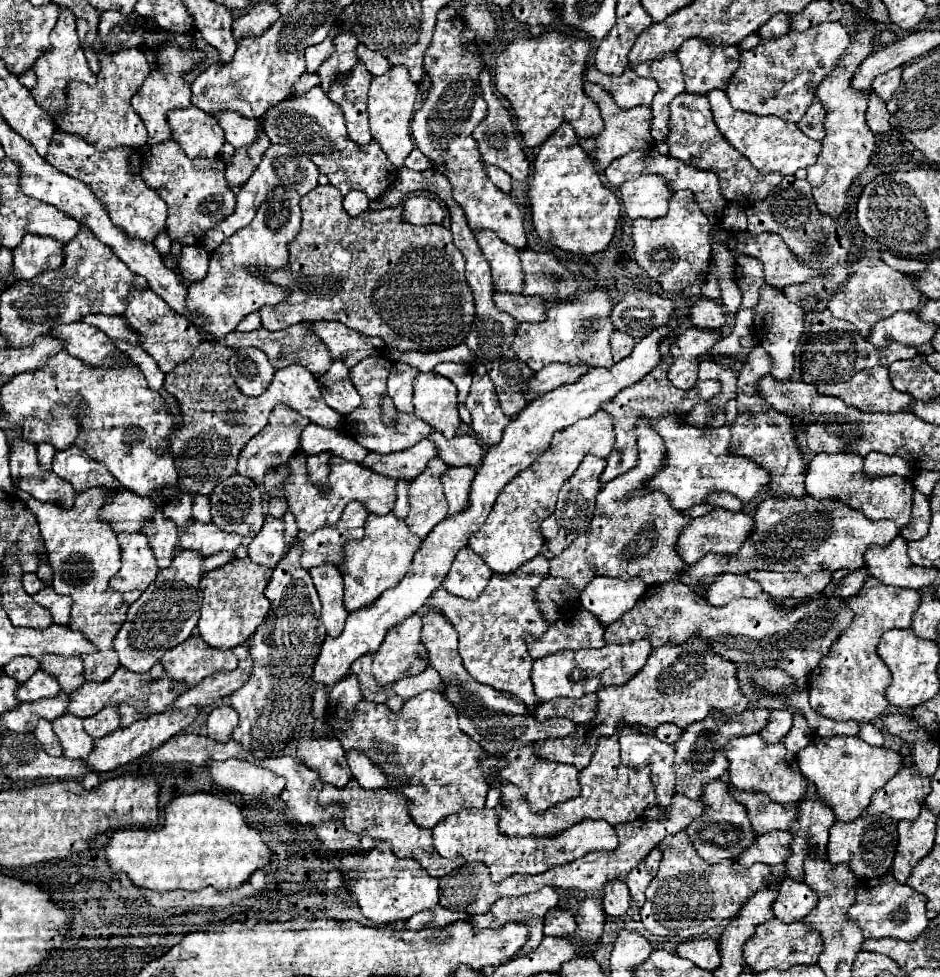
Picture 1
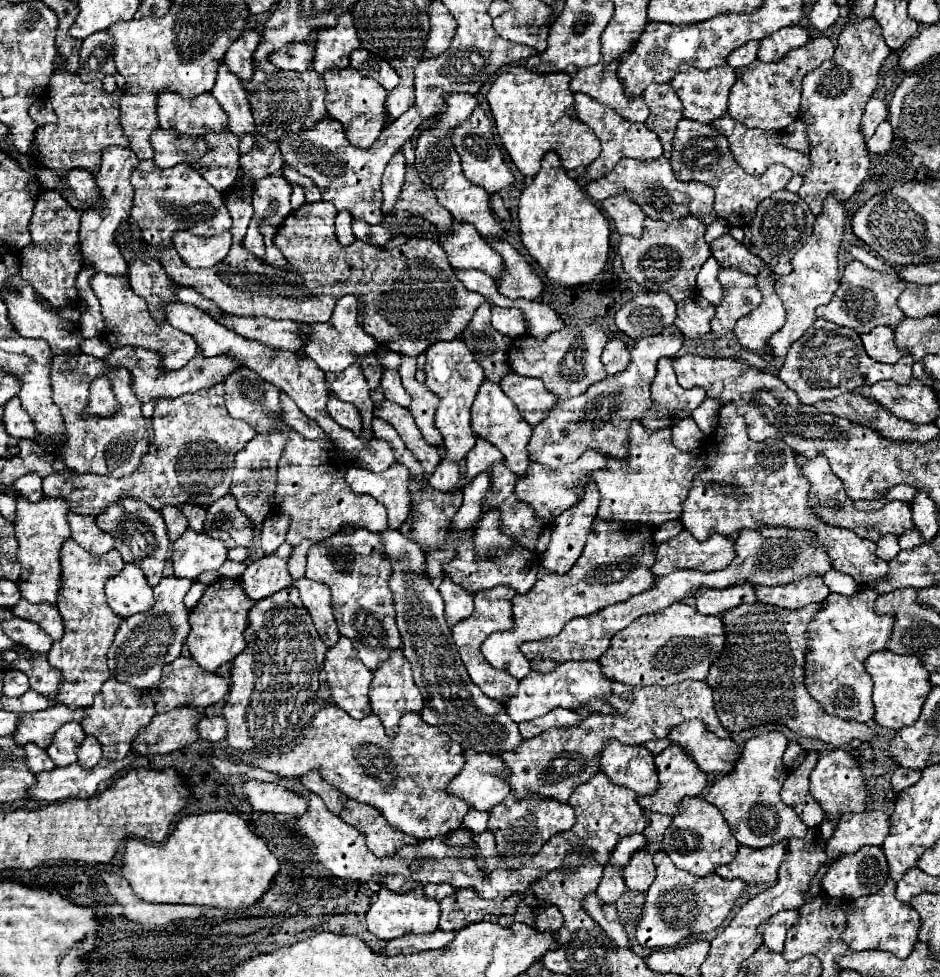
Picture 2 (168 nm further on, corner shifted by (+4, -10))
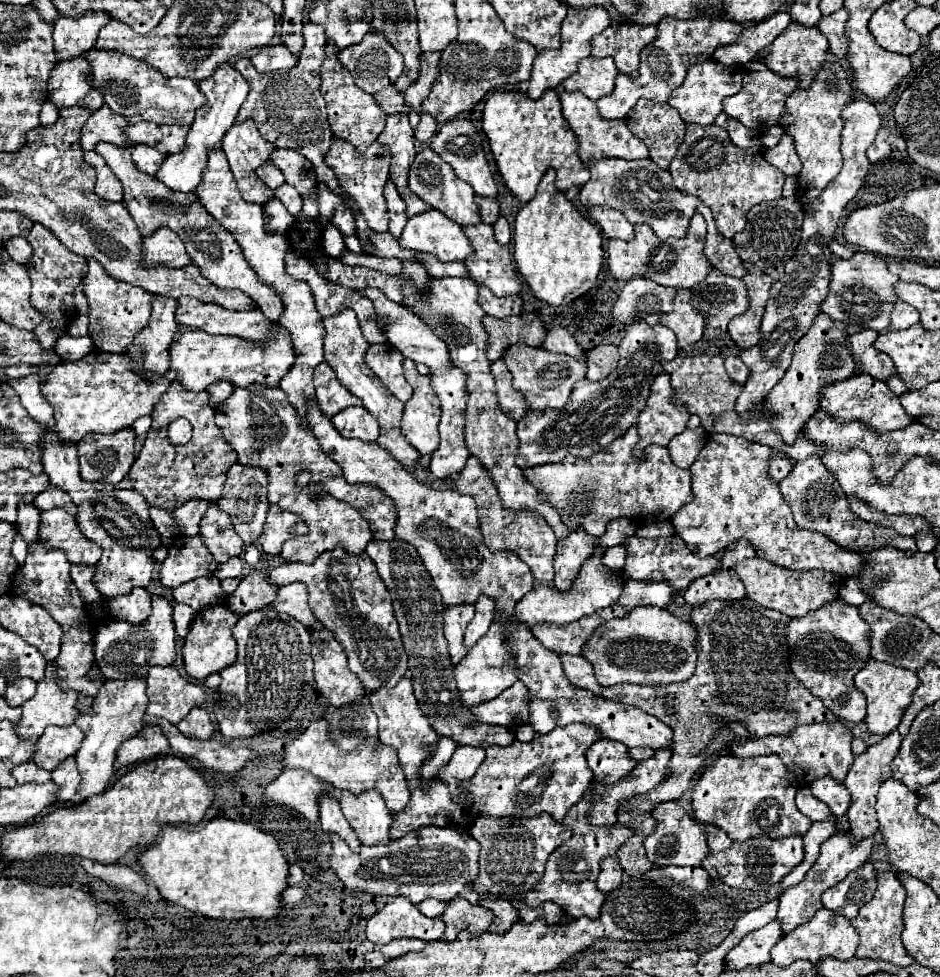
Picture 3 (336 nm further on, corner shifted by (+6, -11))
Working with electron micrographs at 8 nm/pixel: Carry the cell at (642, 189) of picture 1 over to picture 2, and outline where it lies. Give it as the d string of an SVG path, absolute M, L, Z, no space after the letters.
M616 195L612 199L606 199L602 203L602 211L614 221L614 227L620 235L632 235L640 237L642 235L642 223L644 223L644 213L640 205L628 201L624 195Z

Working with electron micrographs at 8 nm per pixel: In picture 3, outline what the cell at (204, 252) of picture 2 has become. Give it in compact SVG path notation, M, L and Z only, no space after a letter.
M170 228L156 230L150 238L142 238L142 252L146 266L166 264L166 266L186 266L190 264L190 256L176 232Z

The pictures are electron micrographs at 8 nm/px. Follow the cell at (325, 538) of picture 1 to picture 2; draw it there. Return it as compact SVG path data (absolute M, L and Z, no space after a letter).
M302 541L300 545L296 545L290 553L290 559L288 559L288 573L292 575L292 579L302 579L304 577L304 571L306 571L306 553L310 549L312 541Z

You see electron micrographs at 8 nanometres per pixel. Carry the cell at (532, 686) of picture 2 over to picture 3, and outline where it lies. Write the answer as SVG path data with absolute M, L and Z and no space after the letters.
M518 680L510 688L506 688L500 696L474 706L472 712L480 722L516 728L528 722L530 716L528 708L530 708L530 692L526 690L524 682Z

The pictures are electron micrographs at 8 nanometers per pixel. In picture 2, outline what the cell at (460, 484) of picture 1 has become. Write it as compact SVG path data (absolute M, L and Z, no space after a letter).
M452 339L452 341L438 341L430 345L426 351L426 387L440 397L438 411L436 411L436 427L444 439L446 453L442 461L438 463L436 471L428 477L428 483L434 489L440 491L456 491L460 489L460 467L458 463L468 455L468 451L474 447L476 439L472 437L472 427L470 427L470 407L474 403L474 397L478 393L480 381L484 379L484 371L476 363L474 355L466 347L462 339Z

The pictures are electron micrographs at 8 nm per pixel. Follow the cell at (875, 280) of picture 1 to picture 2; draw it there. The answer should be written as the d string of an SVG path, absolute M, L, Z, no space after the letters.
M850 261L844 267L842 283L840 283L838 291L834 293L832 301L824 307L818 307L816 315L826 319L826 321L832 321L836 325L852 327L860 335L870 333L878 325L896 327L904 319L904 313L896 305L896 299L898 299L898 295L902 293L904 287L906 287L906 283L900 281L900 277L894 275L894 273L892 275L890 273L880 273L876 269L870 269L870 267L862 265L860 261Z

